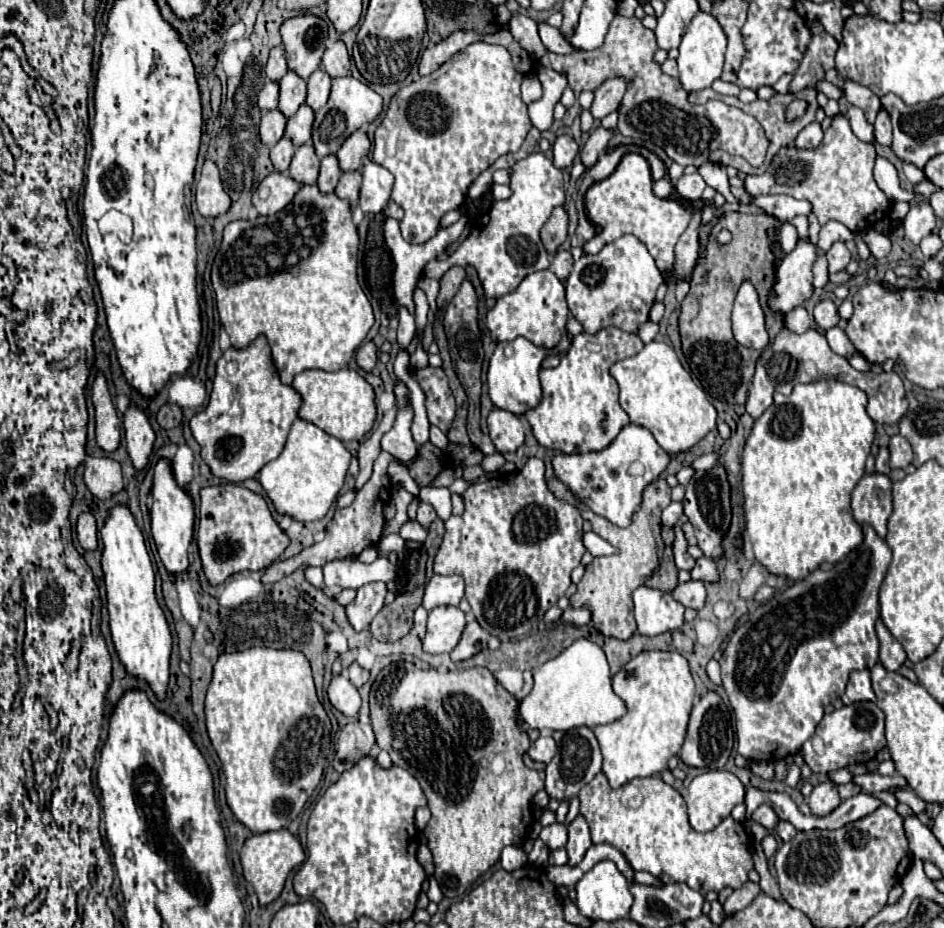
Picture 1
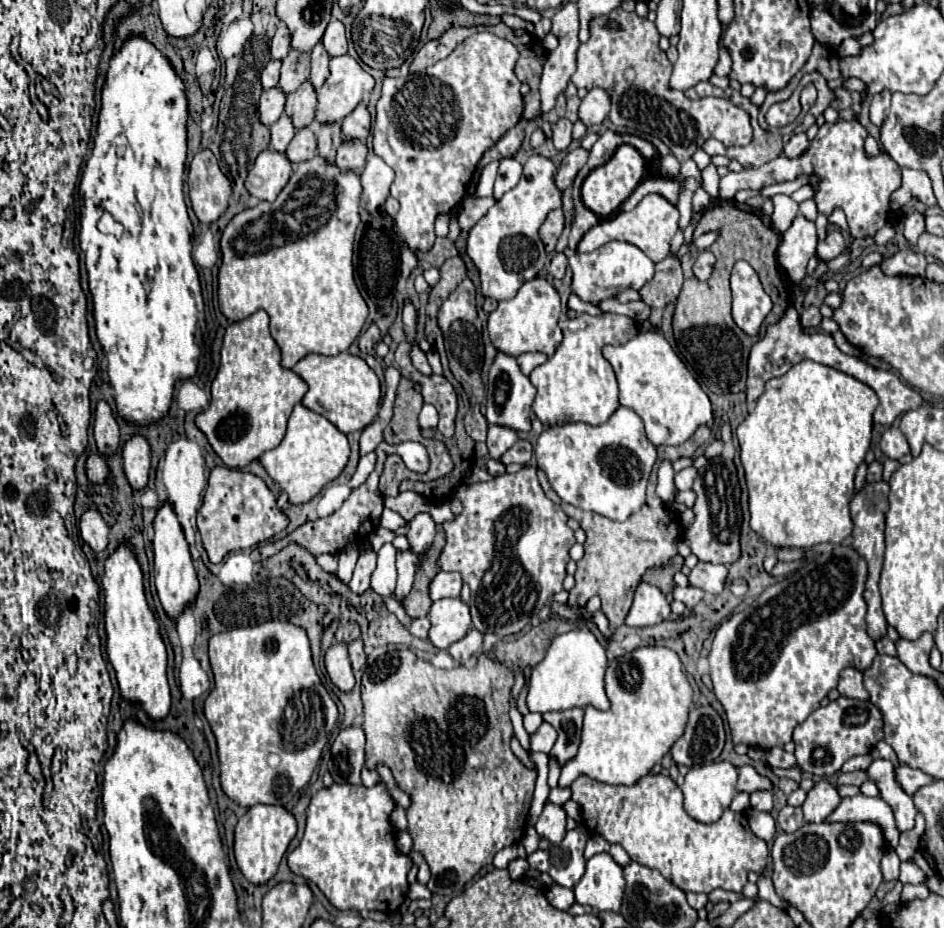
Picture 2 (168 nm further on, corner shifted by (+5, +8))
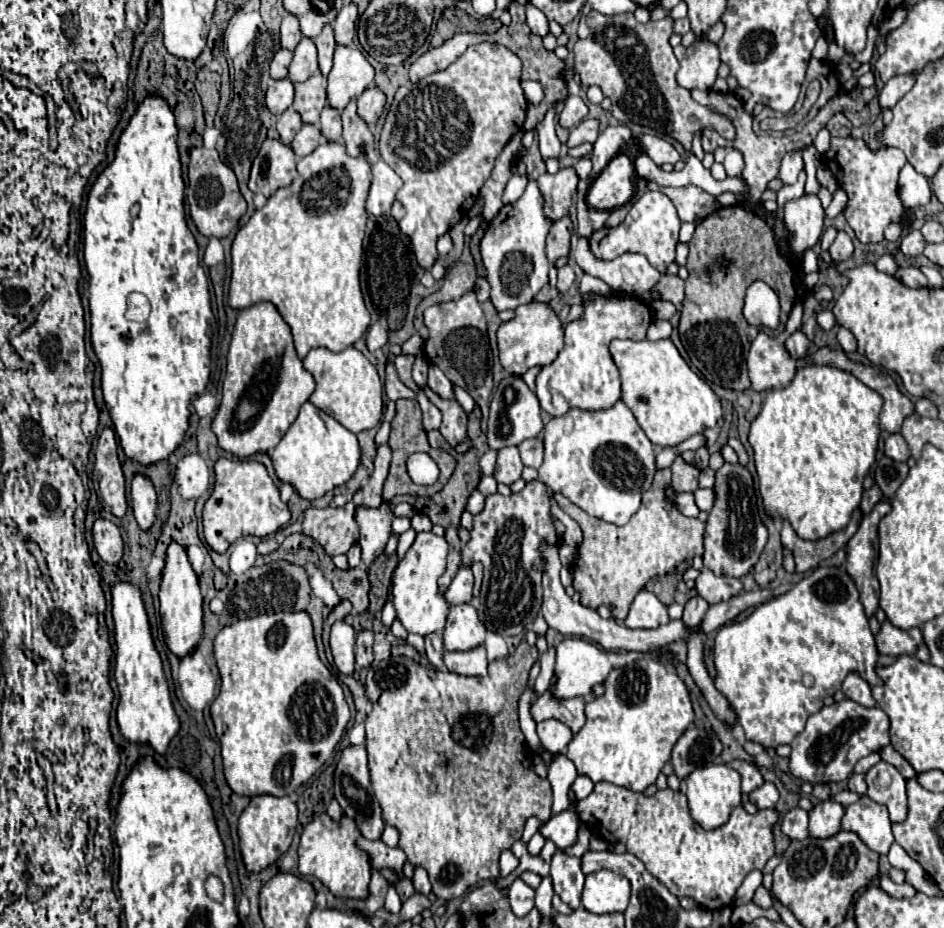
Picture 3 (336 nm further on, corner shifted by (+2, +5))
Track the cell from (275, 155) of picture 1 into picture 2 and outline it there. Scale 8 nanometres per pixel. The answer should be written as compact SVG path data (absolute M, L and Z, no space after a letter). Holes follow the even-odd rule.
M281 115L279 121L271 125L271 147L275 151L283 153L287 149L289 141L293 139L293 135L295 135L295 127L293 127L291 119L287 115Z

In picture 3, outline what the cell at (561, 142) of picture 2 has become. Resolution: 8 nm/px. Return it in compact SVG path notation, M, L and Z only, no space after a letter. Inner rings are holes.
M568 96L564 102L564 110L560 114L562 128L574 128L588 116L588 106L580 96Z

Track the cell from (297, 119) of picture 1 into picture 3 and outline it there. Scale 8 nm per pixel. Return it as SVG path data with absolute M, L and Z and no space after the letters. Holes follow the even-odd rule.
M320 72L310 76L306 82L296 84L296 98L292 106L296 112L300 112L306 124L318 124L324 104L326 104L326 78Z

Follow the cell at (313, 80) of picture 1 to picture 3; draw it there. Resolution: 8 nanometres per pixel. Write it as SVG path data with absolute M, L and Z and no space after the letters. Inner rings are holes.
M332 24L324 26L324 30L320 32L320 36L314 40L316 48L318 48L318 60L320 60L320 72L326 76L332 68L332 54L336 48L336 40L334 40L334 30Z

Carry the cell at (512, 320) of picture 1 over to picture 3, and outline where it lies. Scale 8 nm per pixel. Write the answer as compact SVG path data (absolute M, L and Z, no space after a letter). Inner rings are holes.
M530 302L516 308L516 318L498 328L498 350L504 370L512 376L522 376L534 366L548 366L564 348L564 328L554 310L542 302Z

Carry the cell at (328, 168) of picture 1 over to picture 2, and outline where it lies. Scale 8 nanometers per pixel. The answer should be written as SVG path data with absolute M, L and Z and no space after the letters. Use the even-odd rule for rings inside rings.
M339 123L319 125L319 127L315 127L315 135L317 135L317 151L319 151L319 155L325 159L325 163L335 163L337 147L343 143Z

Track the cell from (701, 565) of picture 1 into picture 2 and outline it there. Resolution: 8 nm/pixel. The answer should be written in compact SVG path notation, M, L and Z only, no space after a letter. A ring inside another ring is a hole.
M699 561L691 573L689 573L689 583L693 587L699 587L707 593L719 595L723 591L723 583L727 577L727 567L725 565L717 565L717 563L705 563Z

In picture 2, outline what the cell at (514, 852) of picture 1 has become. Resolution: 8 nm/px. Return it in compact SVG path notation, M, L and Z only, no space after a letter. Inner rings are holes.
M513 859L513 861L509 863L509 867L507 867L511 879L521 879L521 877L527 873L527 869L529 869L527 859Z

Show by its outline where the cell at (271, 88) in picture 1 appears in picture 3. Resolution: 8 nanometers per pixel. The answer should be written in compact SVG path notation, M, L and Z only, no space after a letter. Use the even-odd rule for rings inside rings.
M280 48L280 50L274 54L272 62L270 62L270 76L272 76L274 80L286 78L286 76L288 76L288 66L290 66L290 62L292 62L292 52Z

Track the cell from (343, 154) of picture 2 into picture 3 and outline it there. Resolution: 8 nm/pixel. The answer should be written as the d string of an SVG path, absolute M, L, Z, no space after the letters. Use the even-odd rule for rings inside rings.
M352 100L342 110L342 128L344 128L344 142L350 156L360 154L360 144L370 148L374 144L372 132L368 130L368 124L358 116L356 112L356 100Z

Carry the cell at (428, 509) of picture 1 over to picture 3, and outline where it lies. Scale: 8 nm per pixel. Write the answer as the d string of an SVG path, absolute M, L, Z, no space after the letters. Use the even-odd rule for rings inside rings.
M418 532L414 544L392 572L392 602L396 608L396 618L402 622L408 634L428 636L432 632L444 632L450 604L438 588L438 578L446 570L446 556L448 544L444 538L436 536L434 532Z

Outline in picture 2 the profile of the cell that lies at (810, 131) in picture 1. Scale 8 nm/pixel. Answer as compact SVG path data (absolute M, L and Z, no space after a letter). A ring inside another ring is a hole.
M795 133L787 143L785 143L785 155L787 157L797 157L809 147L809 139L805 133Z

